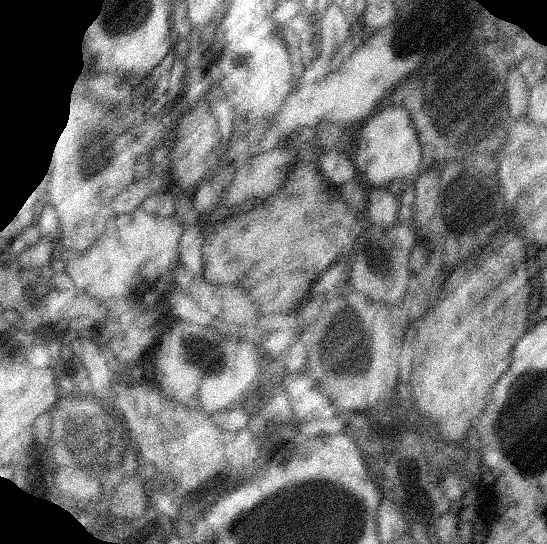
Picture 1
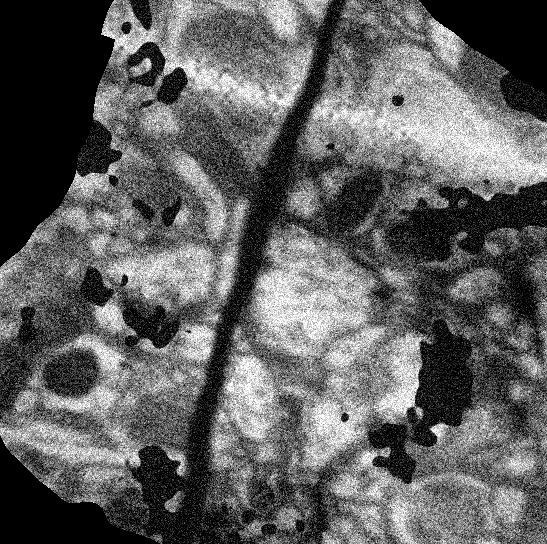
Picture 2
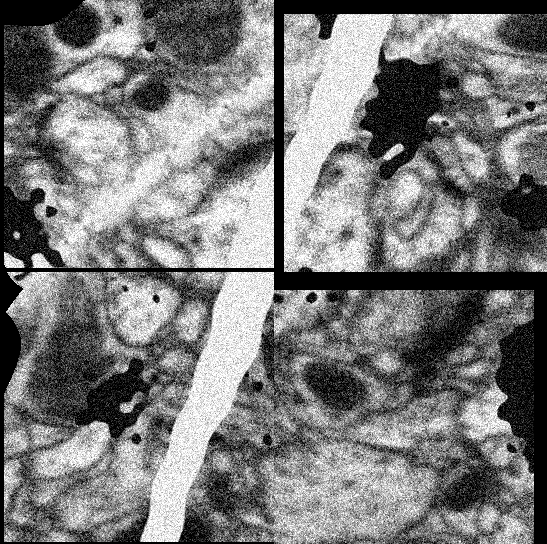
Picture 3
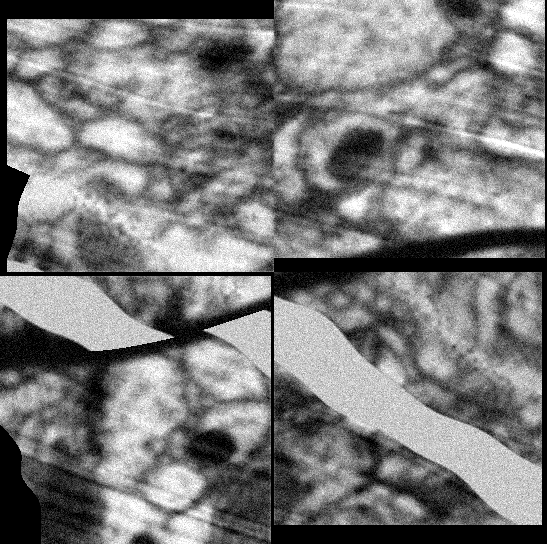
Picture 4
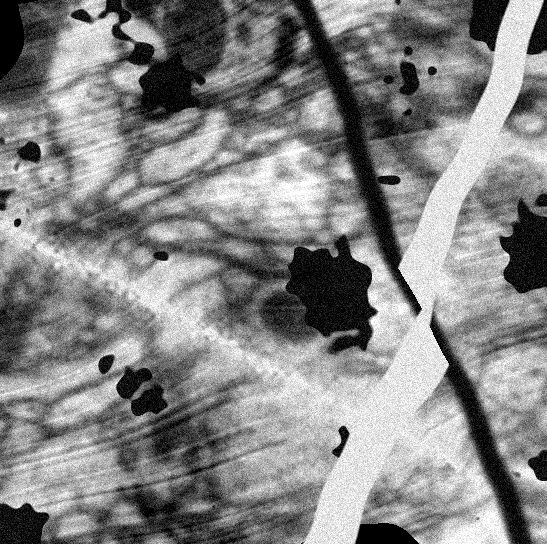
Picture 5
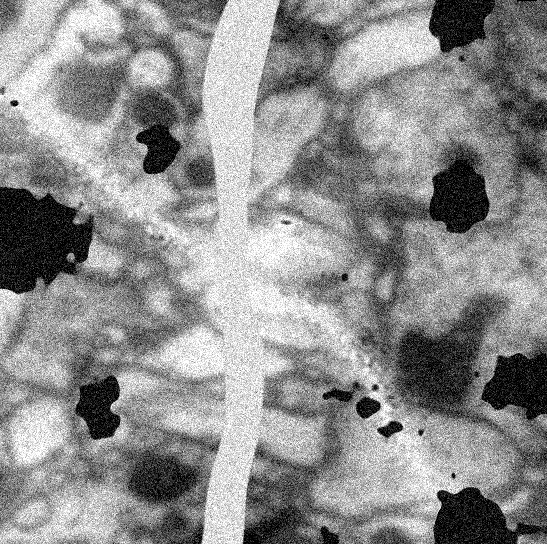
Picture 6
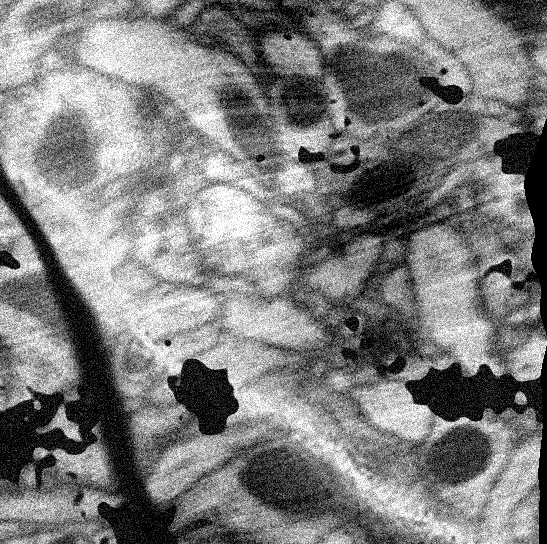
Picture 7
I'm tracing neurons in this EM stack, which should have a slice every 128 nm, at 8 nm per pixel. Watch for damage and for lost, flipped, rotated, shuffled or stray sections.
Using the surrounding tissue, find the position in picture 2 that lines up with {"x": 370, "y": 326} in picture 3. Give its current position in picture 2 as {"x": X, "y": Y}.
{"x": 426, "y": 304}

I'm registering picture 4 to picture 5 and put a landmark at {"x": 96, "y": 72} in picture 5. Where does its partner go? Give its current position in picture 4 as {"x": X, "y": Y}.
{"x": 139, "y": 497}

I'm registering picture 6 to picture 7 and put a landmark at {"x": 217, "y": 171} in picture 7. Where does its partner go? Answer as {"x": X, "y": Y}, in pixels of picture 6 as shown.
{"x": 288, "y": 203}

